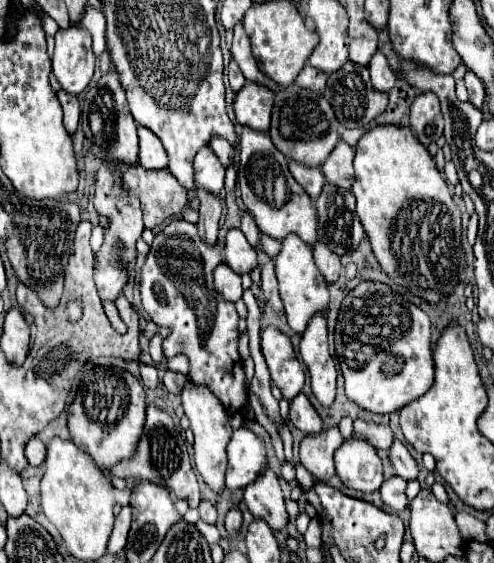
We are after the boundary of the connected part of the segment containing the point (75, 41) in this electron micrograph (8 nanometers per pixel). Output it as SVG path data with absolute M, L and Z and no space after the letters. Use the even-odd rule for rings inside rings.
M71 24L67 30L57 30L55 34L55 54L53 54L53 74L57 76L61 88L69 94L81 94L95 70L95 56L91 52L91 34Z

